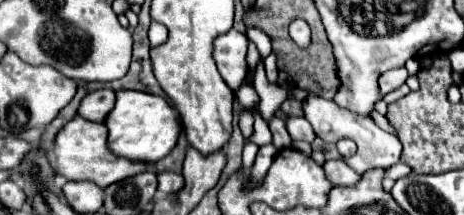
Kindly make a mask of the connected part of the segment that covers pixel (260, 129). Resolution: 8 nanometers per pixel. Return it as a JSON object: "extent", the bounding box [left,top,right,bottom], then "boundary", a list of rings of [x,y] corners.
{"extent":[249,107,271,147],"boundary":[[[258,107],[253,108],[252,114],[254,117],[254,131],[253,135],[249,137],[249,141],[253,141],[253,143],[259,145],[259,147],[269,145],[269,143],[271,143],[271,131],[269,131],[267,123],[263,121],[263,117],[261,117]]]}

